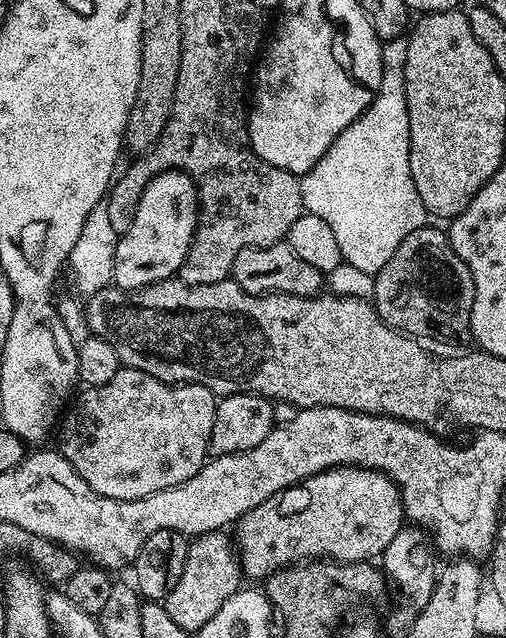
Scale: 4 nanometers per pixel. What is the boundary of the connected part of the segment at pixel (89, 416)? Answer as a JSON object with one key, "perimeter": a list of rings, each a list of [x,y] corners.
{"perimeter":[[[122,366],[112,382],[95,388],[83,387],[81,391],[77,393],[78,401],[76,396],[61,417],[56,448],[96,494],[117,500],[148,498],[148,494],[156,494],[168,486],[188,482],[206,463],[216,396],[204,386],[165,384],[152,374]]]}

